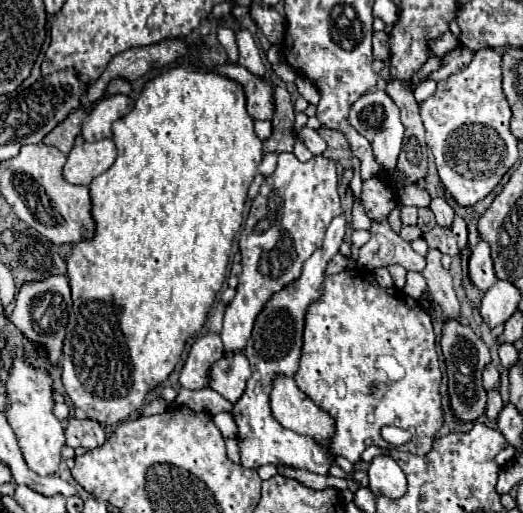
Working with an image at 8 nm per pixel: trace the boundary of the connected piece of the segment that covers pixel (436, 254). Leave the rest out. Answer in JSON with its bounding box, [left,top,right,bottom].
[423,249,461,319]

